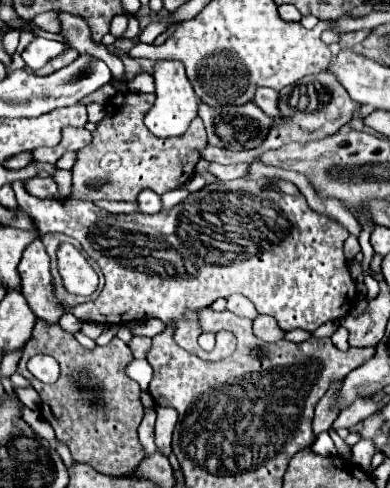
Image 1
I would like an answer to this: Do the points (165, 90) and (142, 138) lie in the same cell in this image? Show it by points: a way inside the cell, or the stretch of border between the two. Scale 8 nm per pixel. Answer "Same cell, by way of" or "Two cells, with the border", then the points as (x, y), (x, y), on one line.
Two cells, with the border (155, 94), (156, 100), (144, 119), (144, 125), (156, 137), (179, 137), (187, 133), (190, 123), (197, 116)

